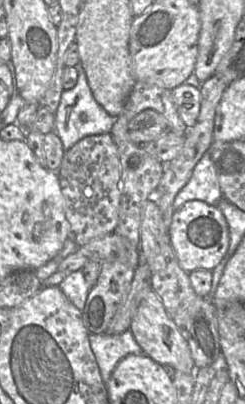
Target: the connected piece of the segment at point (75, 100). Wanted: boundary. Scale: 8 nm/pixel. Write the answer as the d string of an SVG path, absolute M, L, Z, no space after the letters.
M81 66L74 67L78 69L77 84L70 90L63 90L55 114L53 130L62 141L65 151L84 137L110 133L115 119L117 118L110 116L94 99L83 68Z

